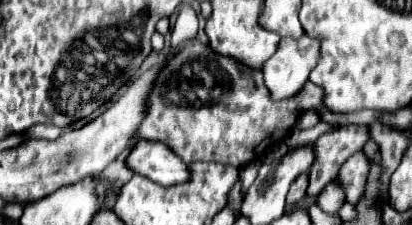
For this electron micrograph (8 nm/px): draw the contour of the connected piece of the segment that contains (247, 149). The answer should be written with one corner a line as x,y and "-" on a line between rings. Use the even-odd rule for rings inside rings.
199,45
187,47
187,53
181,49
159,71
157,81
147,95
145,117
127,149
95,177
97,201
101,209
113,209
123,185
133,177
125,159
139,139
161,141
187,163
215,161
241,169
255,161
271,145
283,141
291,133
293,125
297,125
301,113
321,105
321,97
321,89
307,83
303,93
297,93
287,101
271,101
271,95
263,85
261,71
241,67
229,57
215,55
207,45
203,49
199,49
-
105,181
111,183
111,187
107,187

